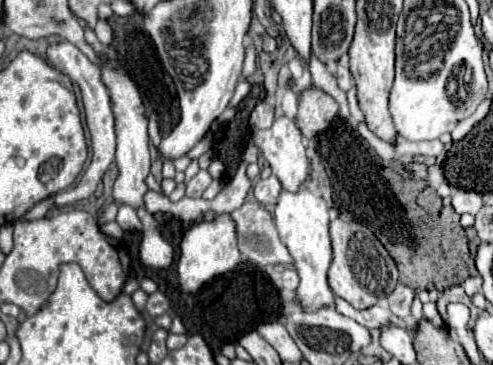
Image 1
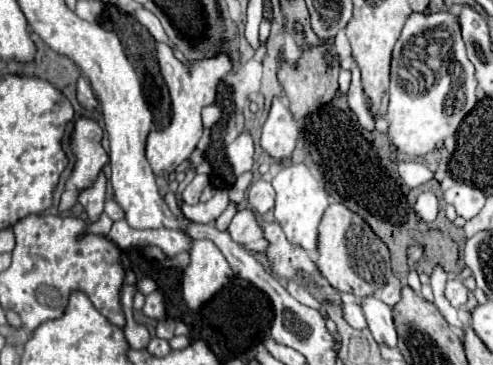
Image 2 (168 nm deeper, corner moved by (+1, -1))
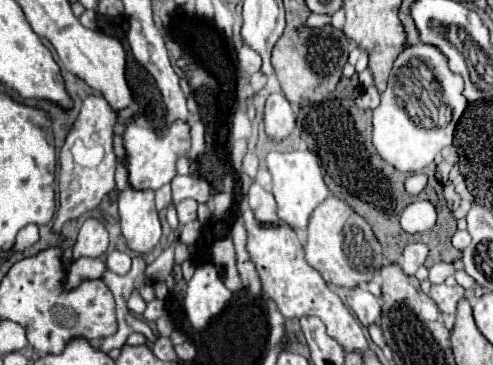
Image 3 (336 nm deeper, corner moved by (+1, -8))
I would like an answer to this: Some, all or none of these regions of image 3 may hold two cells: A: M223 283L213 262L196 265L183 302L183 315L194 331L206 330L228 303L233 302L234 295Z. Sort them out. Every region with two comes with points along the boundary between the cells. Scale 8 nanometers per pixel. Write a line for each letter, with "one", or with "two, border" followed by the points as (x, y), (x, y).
A: one

